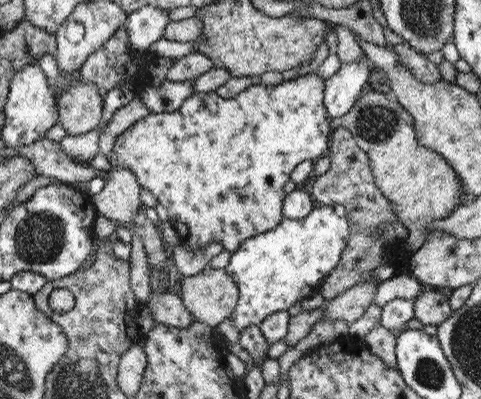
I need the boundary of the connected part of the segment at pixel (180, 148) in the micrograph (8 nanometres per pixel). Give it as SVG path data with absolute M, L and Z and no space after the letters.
M307 74L307 76L301 76L301 78L295 76L293 80L285 80L285 82L277 84L277 86L263 86L263 84L249 86L247 90L239 92L239 94L233 96L231 100L221 98L217 92L207 92L207 94L199 92L199 94L193 94L193 96L189 96L177 110L173 110L173 112L161 112L161 114L153 114L153 112L151 112L151 114L147 114L145 118L137 120L133 126L129 126L129 128L117 138L109 160L111 160L113 166L125 166L125 170L133 172L135 180L139 182L139 186L145 188L145 190L149 190L149 192L157 198L157 202L167 210L167 216L169 216L167 222L171 222L171 226L173 226L173 230L175 230L175 234L177 234L177 246L183 246L183 248L185 248L187 252L191 252L191 254L199 254L199 252L203 252L203 248L207 248L209 244L221 242L223 248L233 254L233 252L239 250L239 246L241 246L245 240L251 240L253 236L261 236L263 232L273 230L273 228L283 220L283 208L281 208L283 198L285 198L285 194L283 194L283 184L291 180L289 174L293 172L293 168L297 168L297 164L301 164L301 162L305 162L305 160L315 162L315 160L323 158L325 152L329 150L329 146L327 146L327 144L329 144L329 142L327 142L327 136L329 136L331 116L329 116L329 112L327 112L325 106L323 106L323 82L325 82L325 80L319 78L319 76L315 76L315 74Z

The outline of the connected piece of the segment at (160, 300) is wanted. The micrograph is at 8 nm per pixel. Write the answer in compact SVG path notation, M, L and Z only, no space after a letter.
M159 294L159 296L151 296L147 300L147 308L153 314L153 320L159 322L161 326L169 326L169 328L179 328L185 330L191 324L195 324L197 320L193 318L193 314L183 306L181 298L177 298L175 294Z

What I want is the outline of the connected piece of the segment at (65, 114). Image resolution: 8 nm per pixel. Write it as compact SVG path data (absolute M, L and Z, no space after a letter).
M77 84L63 92L57 106L57 122L63 126L67 136L85 136L95 130L103 118L101 96L95 84Z

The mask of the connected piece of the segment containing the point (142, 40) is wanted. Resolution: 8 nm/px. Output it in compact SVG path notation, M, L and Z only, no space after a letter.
M145 4L137 12L131 12L125 22L125 32L129 36L129 44L133 50L147 50L153 42L163 38L165 26L169 20L169 8L159 8L153 4Z

